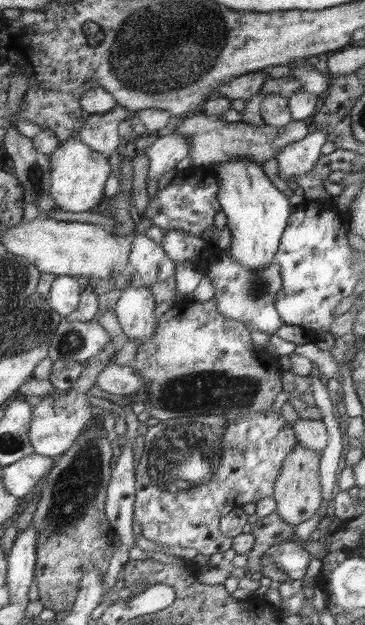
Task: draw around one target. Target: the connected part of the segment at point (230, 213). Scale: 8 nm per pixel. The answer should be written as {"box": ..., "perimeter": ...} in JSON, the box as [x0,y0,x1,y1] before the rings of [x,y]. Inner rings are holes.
{"box":[212,158,293,271],"perimeter":[[[235,158],[212,169],[218,187],[216,198],[232,234],[233,242],[229,247],[232,258],[253,271],[268,266],[281,249],[282,234],[289,224],[293,210],[289,198],[271,184],[261,165],[247,158]]]}

